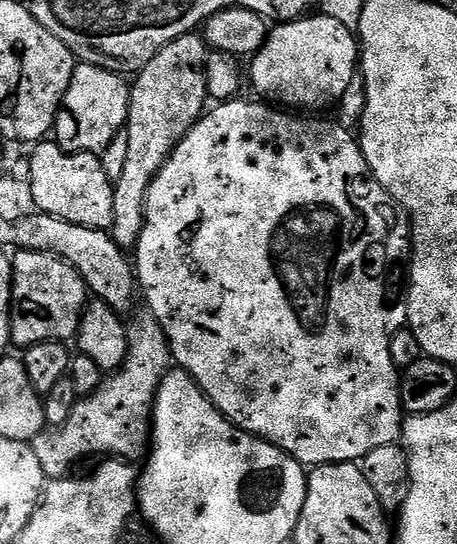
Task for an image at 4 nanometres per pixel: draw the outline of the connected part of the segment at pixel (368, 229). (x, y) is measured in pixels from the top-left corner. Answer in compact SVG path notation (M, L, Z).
M237 97L231 101L221 102L207 113L200 116L200 119L186 133L186 137L172 151L172 155L162 165L162 169L154 177L154 181L148 190L148 196L144 202L144 228L140 234L140 240L136 242L134 248L134 270L139 290L144 291L144 299L148 302L147 310L153 319L162 325L162 329L168 338L168 348L172 350L172 358L175 366L186 372L195 383L199 385L206 396L227 419L236 427L241 427L244 431L249 431L252 435L257 435L259 439L273 443L278 449L282 449L290 457L294 457L305 468L311 469L321 467L327 463L356 463L366 457L366 453L371 453L374 449L382 449L382 445L396 443L402 435L402 408L400 405L400 377L401 372L394 365L390 357L390 337L394 333L405 330L408 322L408 292L406 290L406 280L408 278L408 268L412 257L412 229L410 220L402 210L400 204L395 203L386 193L386 189L380 182L372 176L370 165L362 153L357 136L351 130L342 128L336 121L327 123L322 117L305 117L300 113L289 113L284 109L277 109L264 101L247 103L243 97Z

